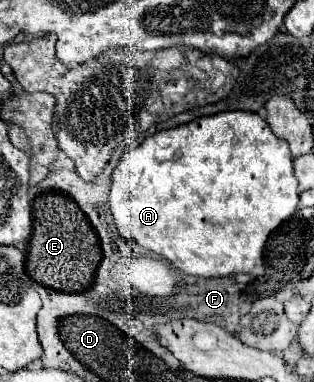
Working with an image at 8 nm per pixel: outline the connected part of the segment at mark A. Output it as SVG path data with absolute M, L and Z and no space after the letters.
M234 110L156 132L138 148L126 152L112 172L108 206L124 238L168 258L184 274L202 278L238 272L262 276L264 244L273 230L296 212L298 182L294 180L286 140L274 136L258 114Z

